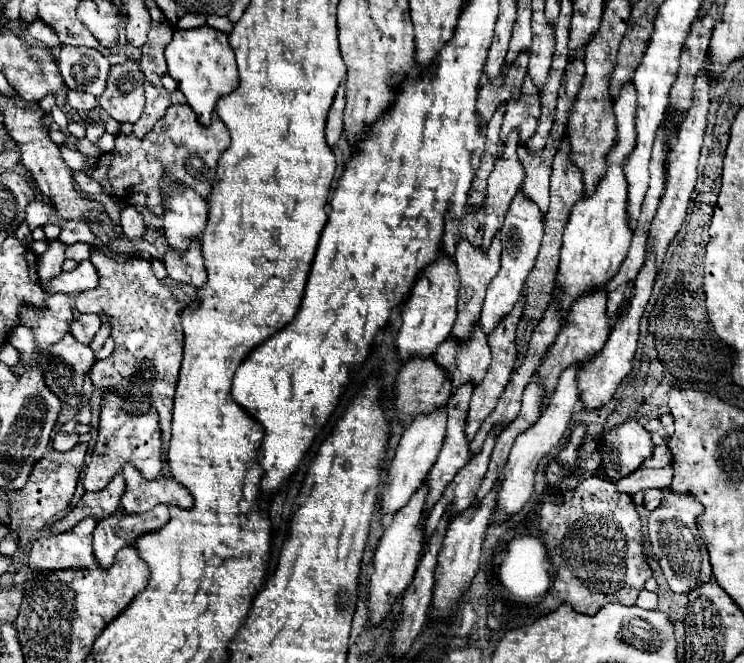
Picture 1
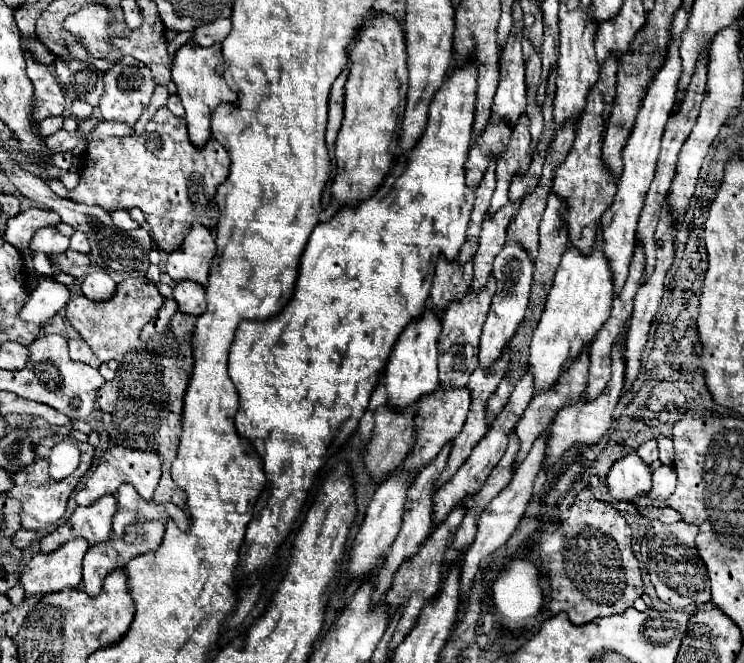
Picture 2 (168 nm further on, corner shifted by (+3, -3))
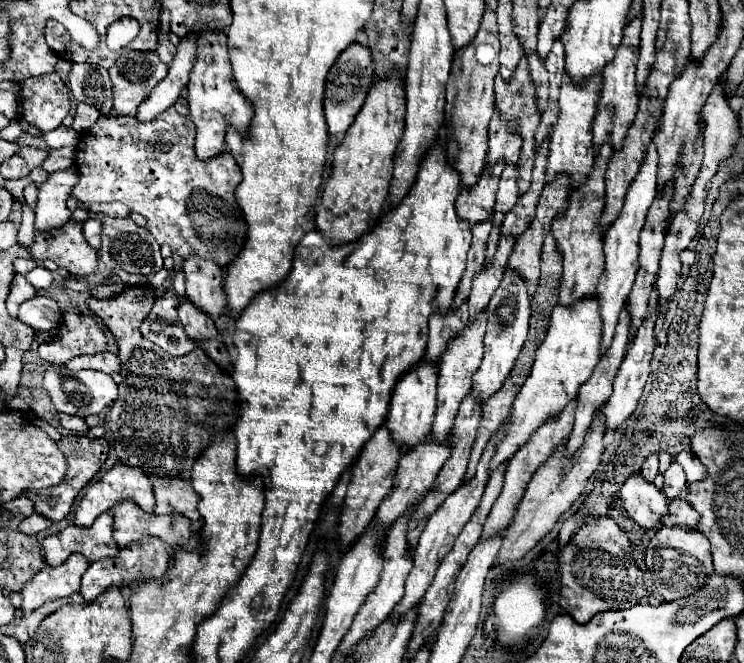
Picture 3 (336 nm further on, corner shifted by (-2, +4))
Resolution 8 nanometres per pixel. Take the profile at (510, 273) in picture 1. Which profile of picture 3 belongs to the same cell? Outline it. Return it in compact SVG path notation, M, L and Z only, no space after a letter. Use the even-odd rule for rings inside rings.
M505 270L501 286L497 288L497 292L493 294L493 298L487 306L485 354L483 354L479 372L475 372L475 380L473 380L473 394L479 402L487 402L503 386L509 372L513 370L515 360L527 338L529 316L531 316L531 304L529 304L529 296L527 296L523 280L519 280L519 276L515 276L515 272Z

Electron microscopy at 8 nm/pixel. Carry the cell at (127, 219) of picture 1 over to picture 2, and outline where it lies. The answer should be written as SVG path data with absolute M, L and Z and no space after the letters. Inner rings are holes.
M112 211L112 219L114 219L114 225L118 225L120 229L126 229L126 231L138 227L138 223L132 221L126 211Z

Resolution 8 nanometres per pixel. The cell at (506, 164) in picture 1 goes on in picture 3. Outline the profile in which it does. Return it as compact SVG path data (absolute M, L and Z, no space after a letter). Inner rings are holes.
M499 240L499 248L495 252L495 258L489 266L483 266L479 276L475 276L473 280L473 290L469 296L469 320L475 320L475 316L485 310L485 306L489 304L491 296L495 294L495 290L499 288L505 268L507 268L507 260L511 256L513 244L511 240Z

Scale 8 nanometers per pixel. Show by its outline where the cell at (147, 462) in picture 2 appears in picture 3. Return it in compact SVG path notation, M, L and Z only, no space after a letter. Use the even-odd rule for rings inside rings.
M117 462L99 482L91 484L89 490L85 490L85 494L81 498L81 504L79 504L77 512L75 512L73 524L81 526L81 528L89 528L99 514L111 510L115 504L119 504L123 500L131 500L143 512L153 512L153 508L155 508L155 498L153 498L153 488L151 488L149 476L145 476L145 472L141 468L129 468L123 462Z

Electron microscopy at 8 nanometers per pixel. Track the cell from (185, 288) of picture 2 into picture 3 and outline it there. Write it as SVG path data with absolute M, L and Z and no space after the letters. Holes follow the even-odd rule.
M183 302L181 308L179 308L179 320L185 328L185 336L189 340L195 340L195 342L203 342L203 340L213 340L219 336L217 328L215 328L215 322L199 312L191 302Z

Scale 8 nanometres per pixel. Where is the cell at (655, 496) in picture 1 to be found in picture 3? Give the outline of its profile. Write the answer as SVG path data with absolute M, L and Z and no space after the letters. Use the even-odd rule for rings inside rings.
M679 498L669 502L669 514L663 516L663 522L667 526L681 526L689 530L697 530L699 520L701 520L699 512L687 500L679 500Z

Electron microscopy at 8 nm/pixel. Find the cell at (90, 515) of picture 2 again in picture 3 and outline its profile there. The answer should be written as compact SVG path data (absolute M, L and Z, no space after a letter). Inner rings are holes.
M105 512L95 520L91 528L75 528L69 524L55 536L43 540L45 562L49 566L63 564L71 554L83 554L87 562L115 558L119 548L111 536L111 512Z

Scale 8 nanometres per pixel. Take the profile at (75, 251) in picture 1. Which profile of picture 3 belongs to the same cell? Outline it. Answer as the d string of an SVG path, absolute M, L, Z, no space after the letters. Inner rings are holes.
M67 222L63 228L51 230L51 234L35 230L35 242L29 248L29 254L37 260L47 260L49 258L57 266L67 268L67 272L73 274L73 276L93 274L95 268L97 268L97 250L87 244L87 240L83 236L83 224L81 222Z

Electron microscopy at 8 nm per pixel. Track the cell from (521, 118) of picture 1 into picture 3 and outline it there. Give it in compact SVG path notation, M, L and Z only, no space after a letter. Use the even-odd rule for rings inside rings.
M505 168L501 174L501 182L499 182L499 192L497 192L497 204L495 204L495 212L493 212L493 230L489 236L489 246L487 246L487 258L485 262L489 264L495 250L497 250L497 242L499 242L499 228L501 222L505 218L505 214L515 206L517 202L517 168Z

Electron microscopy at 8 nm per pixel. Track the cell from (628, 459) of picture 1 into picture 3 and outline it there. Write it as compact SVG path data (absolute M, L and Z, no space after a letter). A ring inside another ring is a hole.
M641 474L629 476L621 488L623 508L631 520L645 530L659 530L661 518L669 514L665 494L651 482L645 482Z

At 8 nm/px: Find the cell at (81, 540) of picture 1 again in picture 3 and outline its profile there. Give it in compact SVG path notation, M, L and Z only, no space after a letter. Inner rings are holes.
M71 556L71 560L67 560L67 564L61 564L59 568L45 566L41 572L37 572L21 590L23 616L41 608L47 600L69 598L71 594L79 592L81 576L87 566L89 564L87 560L83 560L83 556Z

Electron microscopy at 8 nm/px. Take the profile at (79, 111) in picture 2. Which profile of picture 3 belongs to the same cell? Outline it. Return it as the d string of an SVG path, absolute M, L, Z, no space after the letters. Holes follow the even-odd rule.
M79 102L77 104L77 112L75 112L75 122L73 122L73 130L75 132L87 132L87 128L99 118L99 112L95 108L91 108L89 104Z

